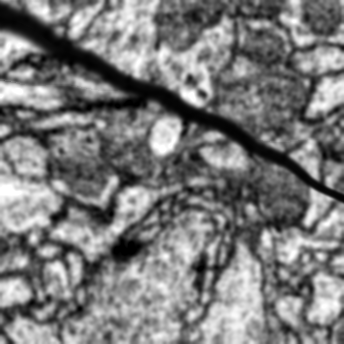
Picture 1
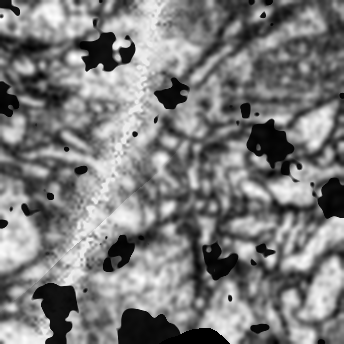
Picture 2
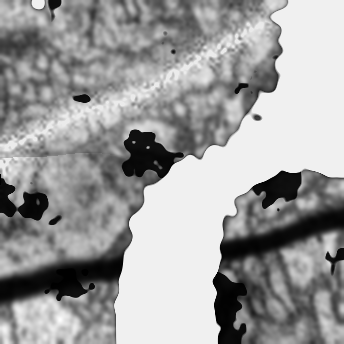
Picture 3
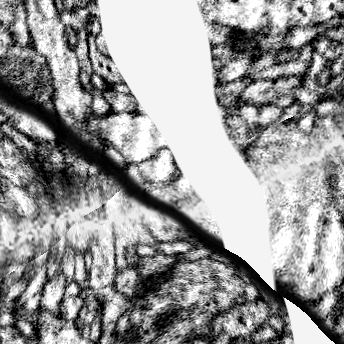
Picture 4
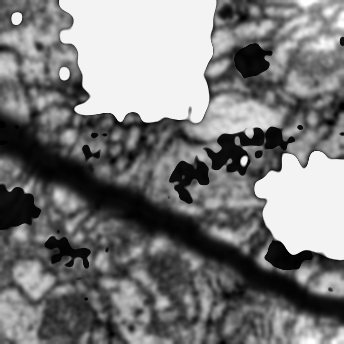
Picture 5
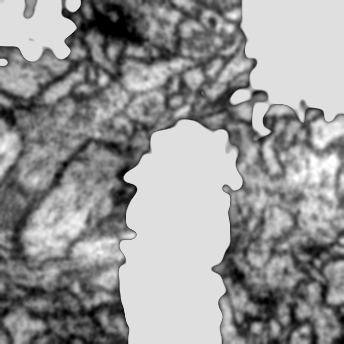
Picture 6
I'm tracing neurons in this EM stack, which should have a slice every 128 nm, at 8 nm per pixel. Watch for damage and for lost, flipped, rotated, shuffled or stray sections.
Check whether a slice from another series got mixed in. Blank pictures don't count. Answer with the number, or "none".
none

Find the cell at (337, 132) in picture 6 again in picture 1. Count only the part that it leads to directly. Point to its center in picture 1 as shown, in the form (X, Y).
(280, 182)

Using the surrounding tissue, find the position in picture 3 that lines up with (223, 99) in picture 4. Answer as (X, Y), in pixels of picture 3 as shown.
(146, 113)

